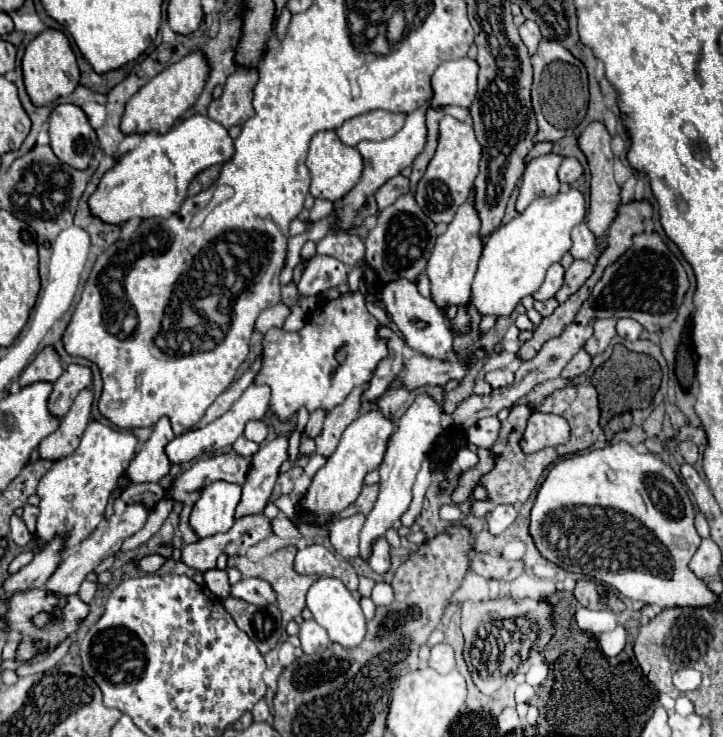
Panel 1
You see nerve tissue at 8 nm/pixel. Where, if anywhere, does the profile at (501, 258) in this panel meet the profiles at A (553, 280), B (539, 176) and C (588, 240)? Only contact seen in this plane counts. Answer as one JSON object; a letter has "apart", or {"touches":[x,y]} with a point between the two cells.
{"A":{"touches":[544,277]},"B":{"touches":[538,198]},"C":{"touches":[571,231]}}

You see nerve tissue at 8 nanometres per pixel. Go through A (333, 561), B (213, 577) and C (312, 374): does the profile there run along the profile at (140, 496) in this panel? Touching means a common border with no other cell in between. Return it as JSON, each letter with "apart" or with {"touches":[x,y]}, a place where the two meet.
{"A":"apart","B":"apart","C":"apart"}

